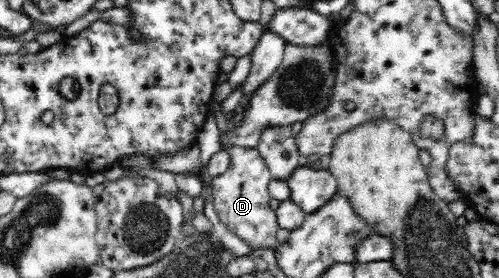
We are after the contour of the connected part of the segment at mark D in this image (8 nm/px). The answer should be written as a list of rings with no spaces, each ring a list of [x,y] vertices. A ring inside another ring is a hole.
[[[227,142],[225,150],[230,156],[230,165],[222,175],[213,178],[208,184],[211,189],[212,206],[220,222],[225,223],[236,237],[246,241],[253,256],[257,258],[259,249],[275,249],[278,245],[276,233],[281,227],[276,210],[270,207],[272,197],[268,189],[273,177],[264,158],[256,149],[230,146]]]

